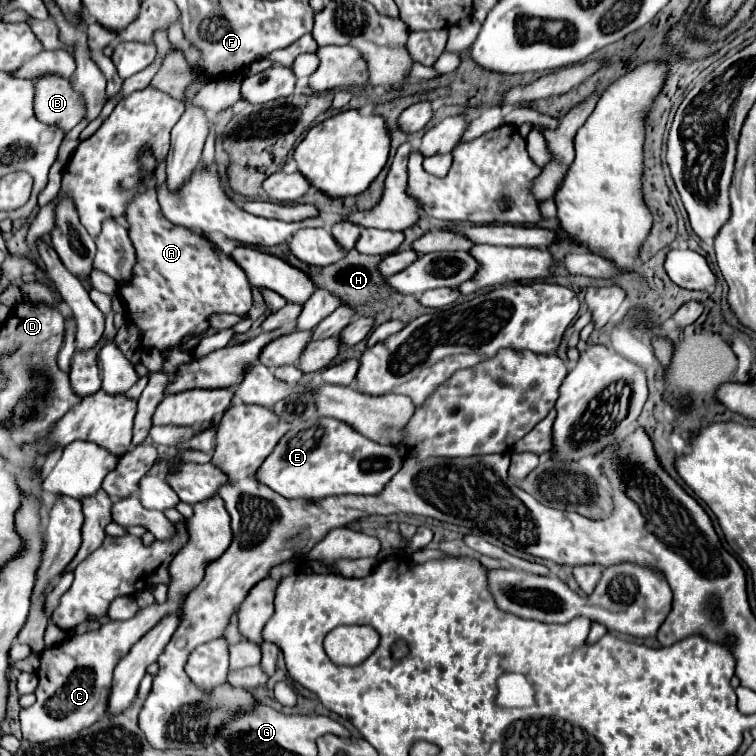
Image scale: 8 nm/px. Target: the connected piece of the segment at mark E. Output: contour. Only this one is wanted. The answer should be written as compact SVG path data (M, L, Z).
M318 416L318 420L300 422L280 438L276 448L256 470L256 482L290 500L324 500L342 494L378 494L400 466L402 458L394 446L376 444L340 420Z

